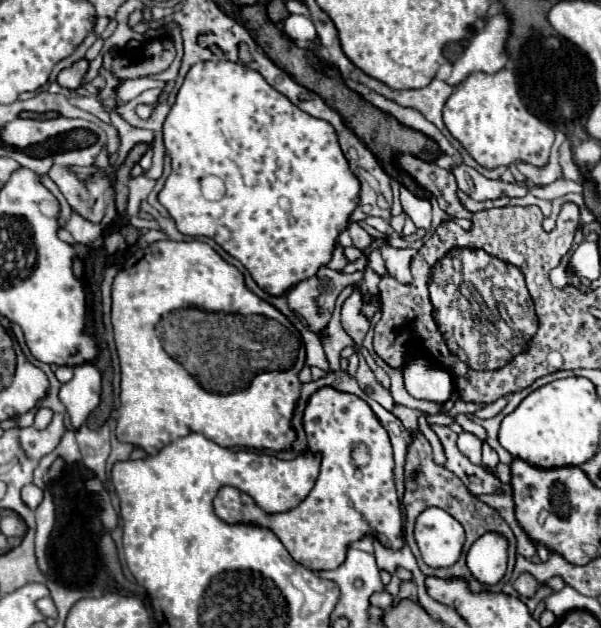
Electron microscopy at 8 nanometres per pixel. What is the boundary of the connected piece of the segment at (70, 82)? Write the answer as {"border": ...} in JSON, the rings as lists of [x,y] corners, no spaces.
{"border":[[[83,58],[83,60],[75,62],[71,68],[61,70],[59,76],[57,76],[57,84],[63,86],[63,88],[69,88],[69,90],[79,88],[79,86],[81,86],[81,78],[83,78],[85,72],[87,72],[87,66],[89,66],[89,62]]]}

